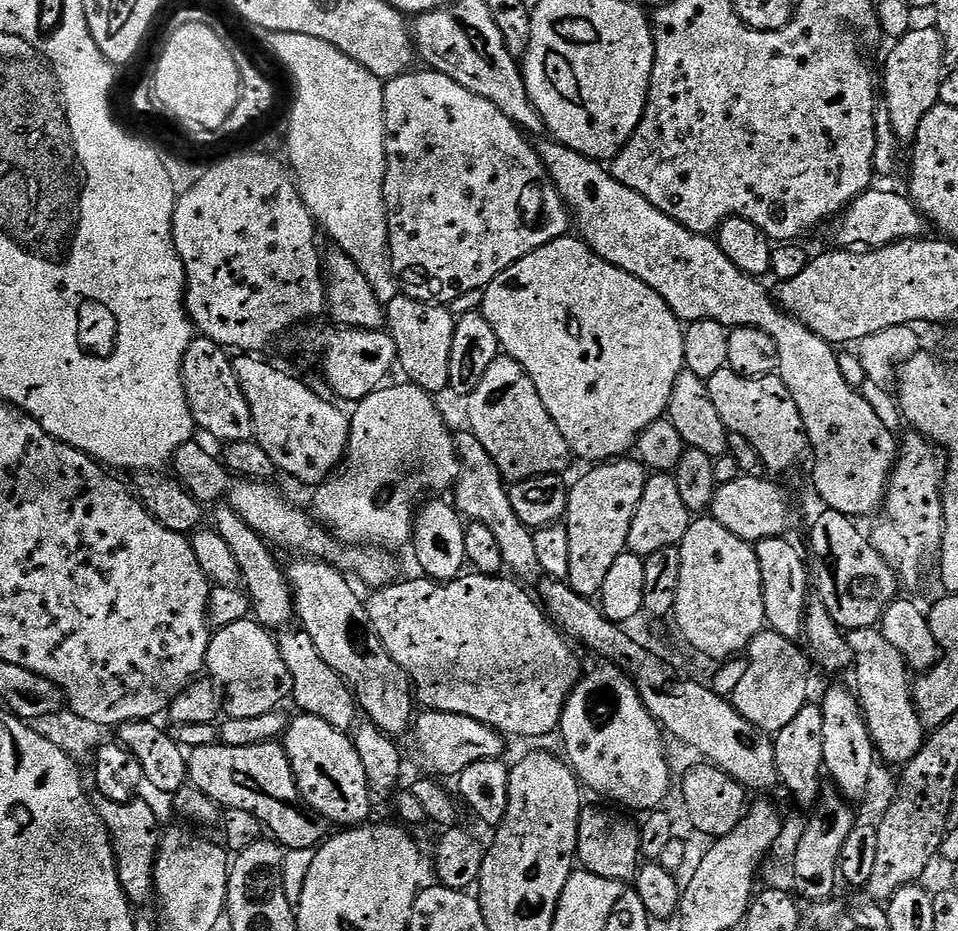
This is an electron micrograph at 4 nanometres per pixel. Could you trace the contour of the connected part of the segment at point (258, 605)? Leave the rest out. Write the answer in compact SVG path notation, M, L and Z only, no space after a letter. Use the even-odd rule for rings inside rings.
M226 502L215 505L214 524L215 531L224 542L230 546L235 561L238 562L242 587L252 599L252 612L256 623L263 624L269 630L288 626L296 615L296 598L292 585L288 582L287 571L279 564L272 554L273 549L264 538L257 534L248 523Z

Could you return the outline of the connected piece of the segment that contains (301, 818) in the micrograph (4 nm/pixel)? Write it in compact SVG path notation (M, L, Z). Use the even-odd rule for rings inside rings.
M217 742L191 749L186 759L191 787L208 795L221 809L233 808L254 814L285 849L316 848L329 835L330 821L302 798L283 743L226 746Z

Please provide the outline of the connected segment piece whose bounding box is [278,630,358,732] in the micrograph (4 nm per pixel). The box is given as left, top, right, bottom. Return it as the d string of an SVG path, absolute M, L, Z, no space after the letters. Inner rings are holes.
M284 630L279 633L278 643L282 662L286 662L286 670L290 670L291 699L296 700L297 706L300 707L297 709L301 713L314 718L322 718L324 722L330 722L330 726L348 732L358 720L356 717L356 712L358 716L356 693L342 678L342 674L338 674L338 670L334 670L334 666L329 666L322 659L322 654L318 654L318 650L314 646L314 638L310 638L310 634L306 634L302 630L288 631L292 630Z

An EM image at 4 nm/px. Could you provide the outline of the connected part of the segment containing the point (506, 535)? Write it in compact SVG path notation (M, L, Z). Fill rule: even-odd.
M470 430L457 433L456 449L459 450L461 470L461 476L452 494L456 511L465 519L480 523L493 531L494 538L498 541L498 548L502 552L505 567L510 572L512 570L514 572L512 574L517 579L521 581L534 579L535 581L541 575L541 570L534 547L533 531L525 527L515 513L510 503L505 478L498 470L497 463Z

